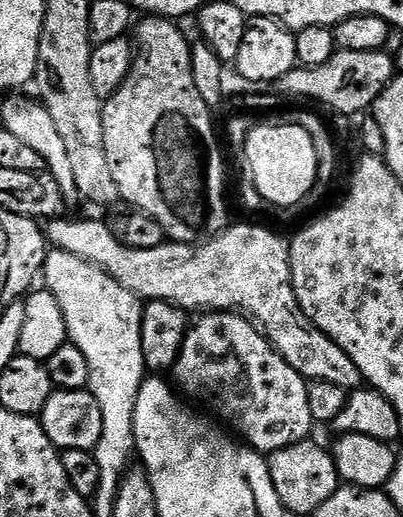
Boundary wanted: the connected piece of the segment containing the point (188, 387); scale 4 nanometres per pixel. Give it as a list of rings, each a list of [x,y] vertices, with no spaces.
[[[206,312],[199,318],[202,319],[195,326],[193,323],[187,329],[178,363],[172,371],[172,378],[175,378],[173,381],[180,390],[182,385],[181,393],[191,394],[202,402],[210,402],[211,408],[219,414],[217,417],[245,445],[263,455],[270,456],[275,450],[285,450],[292,444],[307,441],[311,437],[310,426],[315,425],[309,411],[307,379],[303,378],[300,372],[296,372],[296,368],[292,368],[292,364],[288,364],[284,356],[278,354],[266,335],[249,317],[238,312]]]

